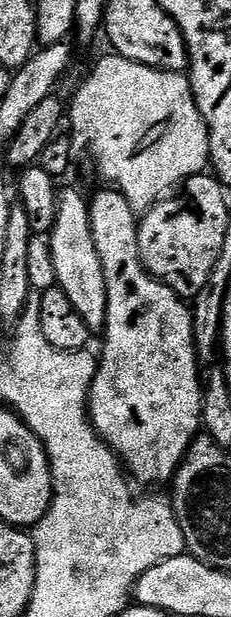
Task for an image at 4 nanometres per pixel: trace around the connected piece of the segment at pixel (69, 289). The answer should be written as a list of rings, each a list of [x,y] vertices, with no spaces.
[[[74,189],[58,193],[58,207],[52,222],[54,234],[48,240],[52,251],[52,263],[56,267],[57,288],[72,299],[72,307],[92,331],[105,330],[109,315],[109,299],[104,279],[104,267],[96,251],[94,236],[90,230],[90,207],[87,198],[82,198]]]

